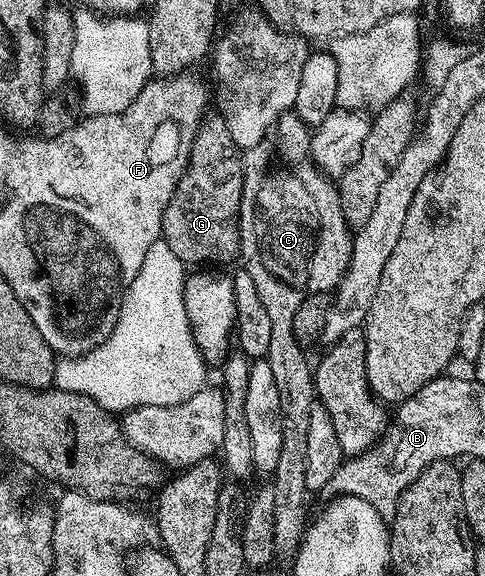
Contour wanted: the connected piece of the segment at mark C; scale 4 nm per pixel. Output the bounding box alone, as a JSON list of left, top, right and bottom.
[238,113,354,557]

